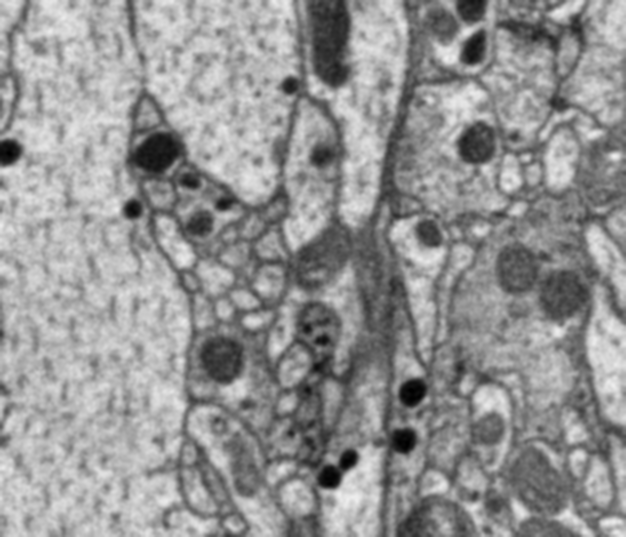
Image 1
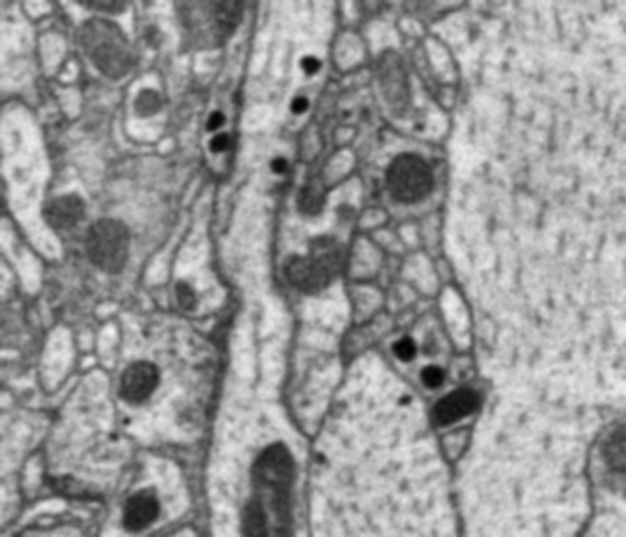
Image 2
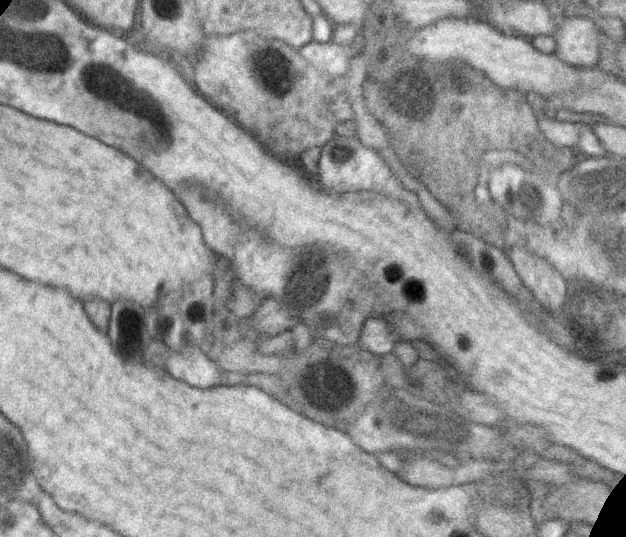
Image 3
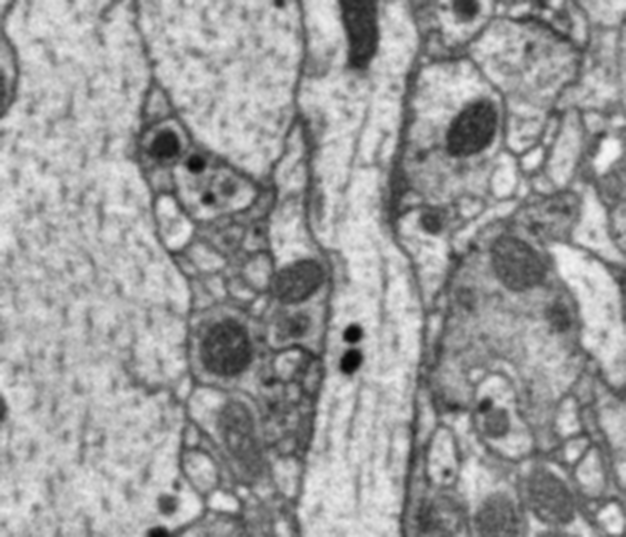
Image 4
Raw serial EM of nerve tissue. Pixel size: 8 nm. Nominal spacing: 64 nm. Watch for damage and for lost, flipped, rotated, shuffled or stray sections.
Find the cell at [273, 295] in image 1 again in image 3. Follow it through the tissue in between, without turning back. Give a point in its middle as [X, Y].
[271, 316]

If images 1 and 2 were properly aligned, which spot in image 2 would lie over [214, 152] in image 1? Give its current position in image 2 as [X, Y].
[402, 403]

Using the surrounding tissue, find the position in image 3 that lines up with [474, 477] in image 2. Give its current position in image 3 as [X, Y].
[59, 315]

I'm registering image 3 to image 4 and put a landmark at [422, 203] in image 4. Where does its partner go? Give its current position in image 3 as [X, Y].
[318, 148]

